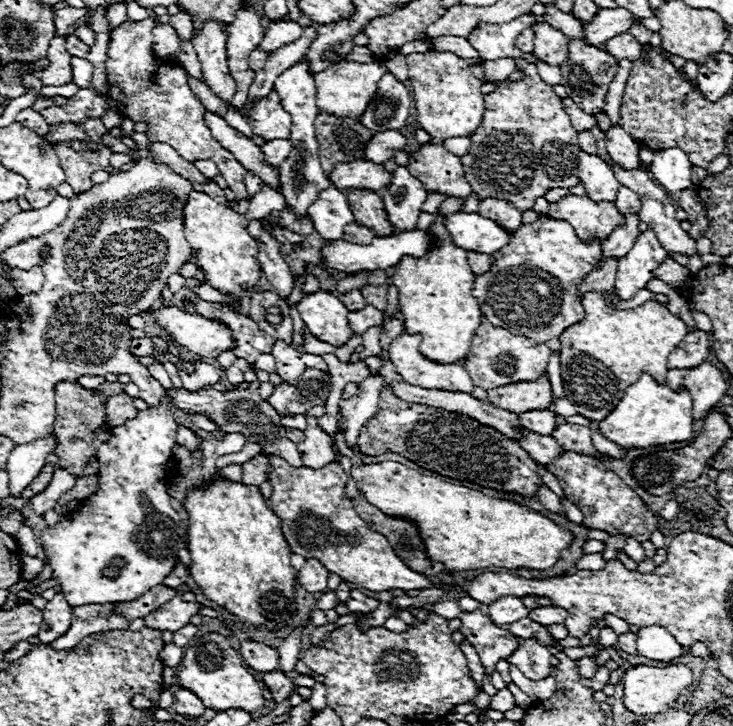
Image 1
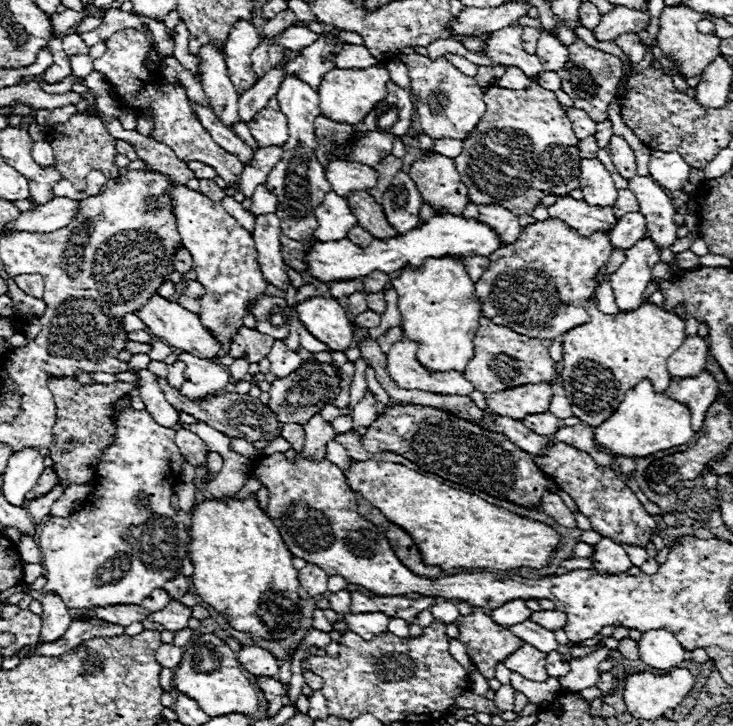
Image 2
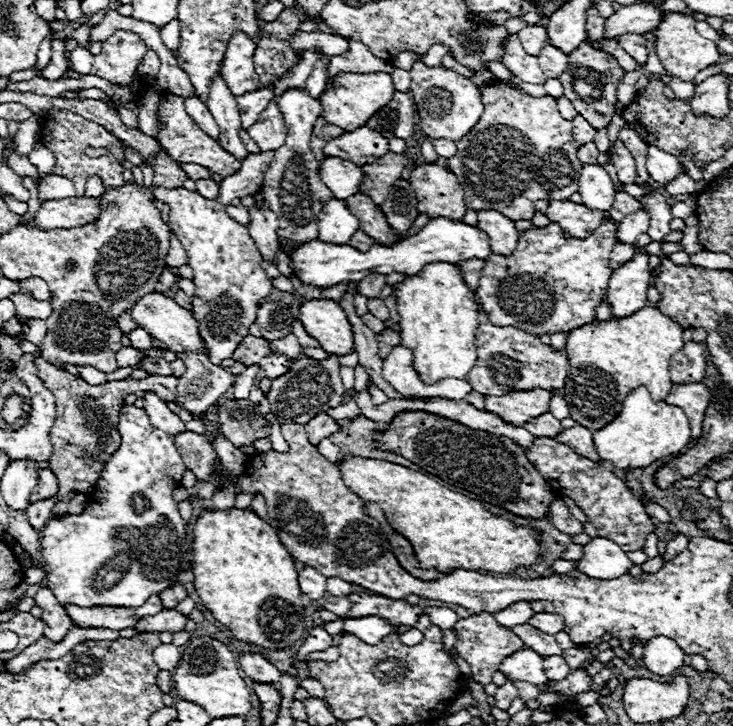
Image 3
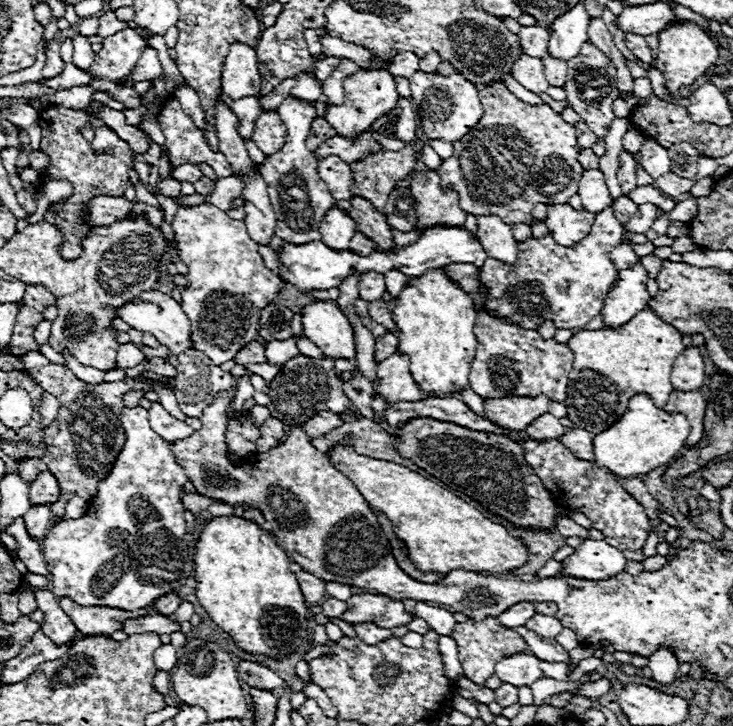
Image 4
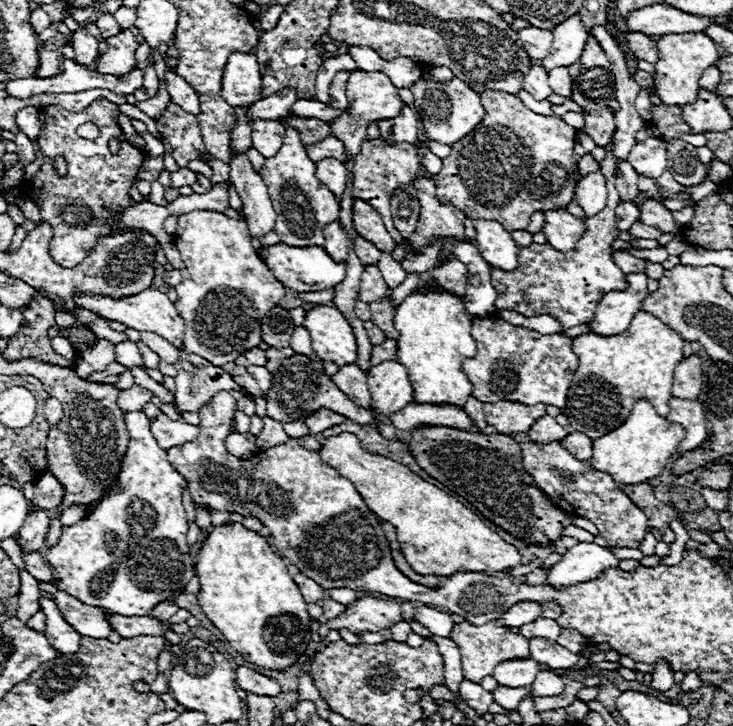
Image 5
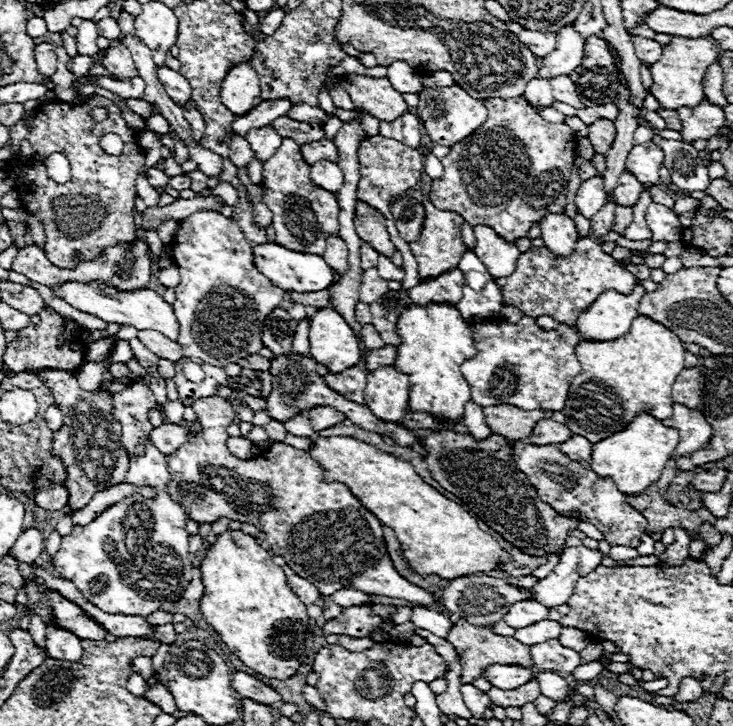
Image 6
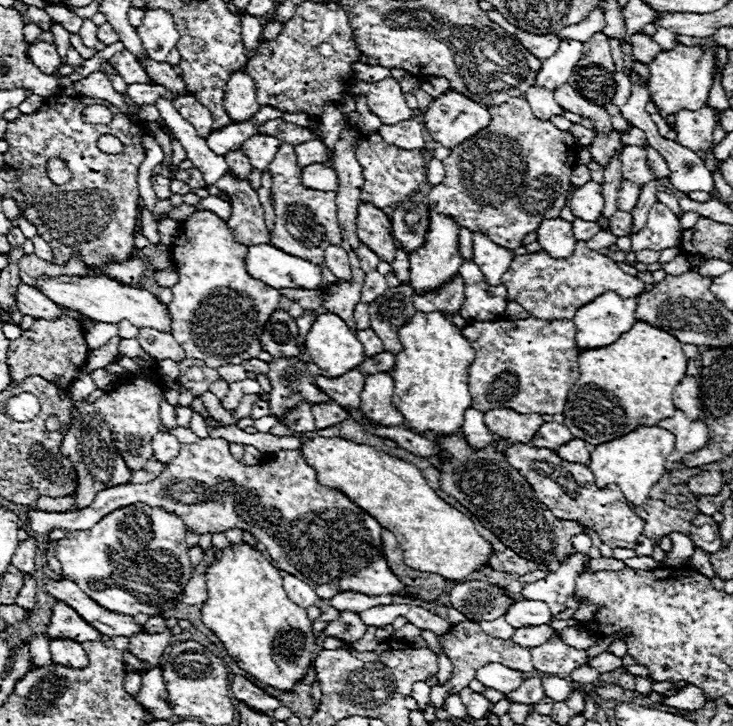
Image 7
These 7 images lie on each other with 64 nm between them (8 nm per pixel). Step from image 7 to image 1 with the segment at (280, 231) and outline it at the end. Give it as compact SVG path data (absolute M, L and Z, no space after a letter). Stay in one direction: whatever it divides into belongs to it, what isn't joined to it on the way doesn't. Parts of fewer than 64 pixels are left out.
M304 62L294 64L288 68L282 76L276 80L276 92L280 96L280 102L284 110L292 116L292 128L290 128L290 142L292 142L292 154L278 166L278 192L286 200L286 208L280 212L282 218L282 228L308 236L314 232L314 222L308 216L308 206L318 200L318 194L330 186L330 180L326 178L320 160L318 160L318 142L316 142L316 132L314 132L314 120L320 114L316 106L316 86L314 78L306 70L308 66Z

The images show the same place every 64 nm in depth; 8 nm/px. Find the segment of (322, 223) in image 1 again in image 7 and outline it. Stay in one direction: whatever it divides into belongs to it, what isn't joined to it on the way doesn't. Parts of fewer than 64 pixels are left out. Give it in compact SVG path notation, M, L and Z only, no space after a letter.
M328 246L324 258L326 258L326 266L334 272L334 276L336 276L338 280L344 280L344 282L350 282L350 280L352 280L352 268L350 268L348 254L346 254L344 248Z

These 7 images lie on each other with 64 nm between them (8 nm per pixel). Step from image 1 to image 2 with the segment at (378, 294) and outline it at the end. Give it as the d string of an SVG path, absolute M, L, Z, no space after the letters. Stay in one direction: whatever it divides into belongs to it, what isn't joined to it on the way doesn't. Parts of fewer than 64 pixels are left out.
M378 292L378 294L366 294L366 300L368 300L368 308L376 314L384 314L386 310L386 302L384 302L384 292Z

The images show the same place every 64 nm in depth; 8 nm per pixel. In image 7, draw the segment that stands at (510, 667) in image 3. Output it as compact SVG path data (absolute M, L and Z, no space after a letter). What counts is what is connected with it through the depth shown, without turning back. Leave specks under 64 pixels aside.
M488 664L486 668L478 670L476 680L482 682L486 688L508 694L522 684L524 676L522 672L514 672L512 668L502 668L502 664Z

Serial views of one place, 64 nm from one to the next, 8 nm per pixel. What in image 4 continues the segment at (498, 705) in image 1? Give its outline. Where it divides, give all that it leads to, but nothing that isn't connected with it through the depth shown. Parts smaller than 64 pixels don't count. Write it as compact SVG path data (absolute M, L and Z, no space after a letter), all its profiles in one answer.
M502 684L502 686L500 686L498 690L494 690L494 692L496 692L496 702L498 702L502 708L512 706L512 704L518 702L518 688L512 686L512 684Z

